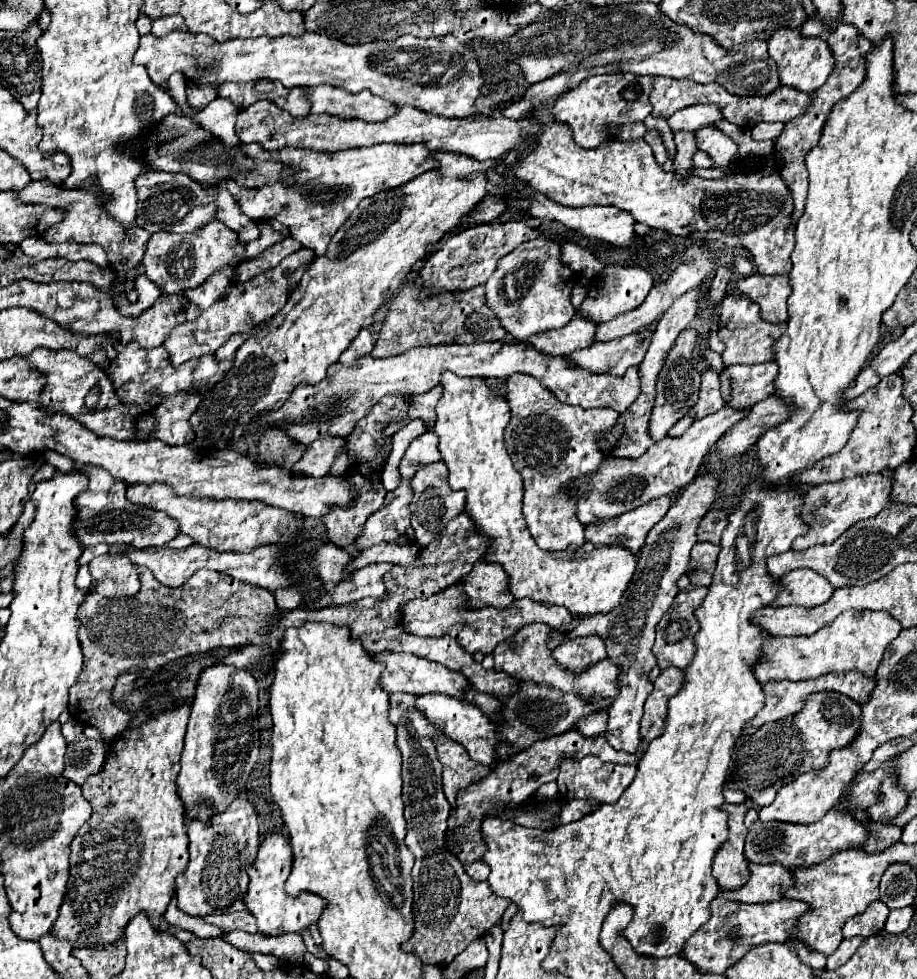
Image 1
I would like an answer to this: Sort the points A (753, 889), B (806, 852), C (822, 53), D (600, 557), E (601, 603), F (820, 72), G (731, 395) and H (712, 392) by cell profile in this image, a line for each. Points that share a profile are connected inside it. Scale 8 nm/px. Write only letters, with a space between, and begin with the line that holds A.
A
B
C F
D E
G
H

